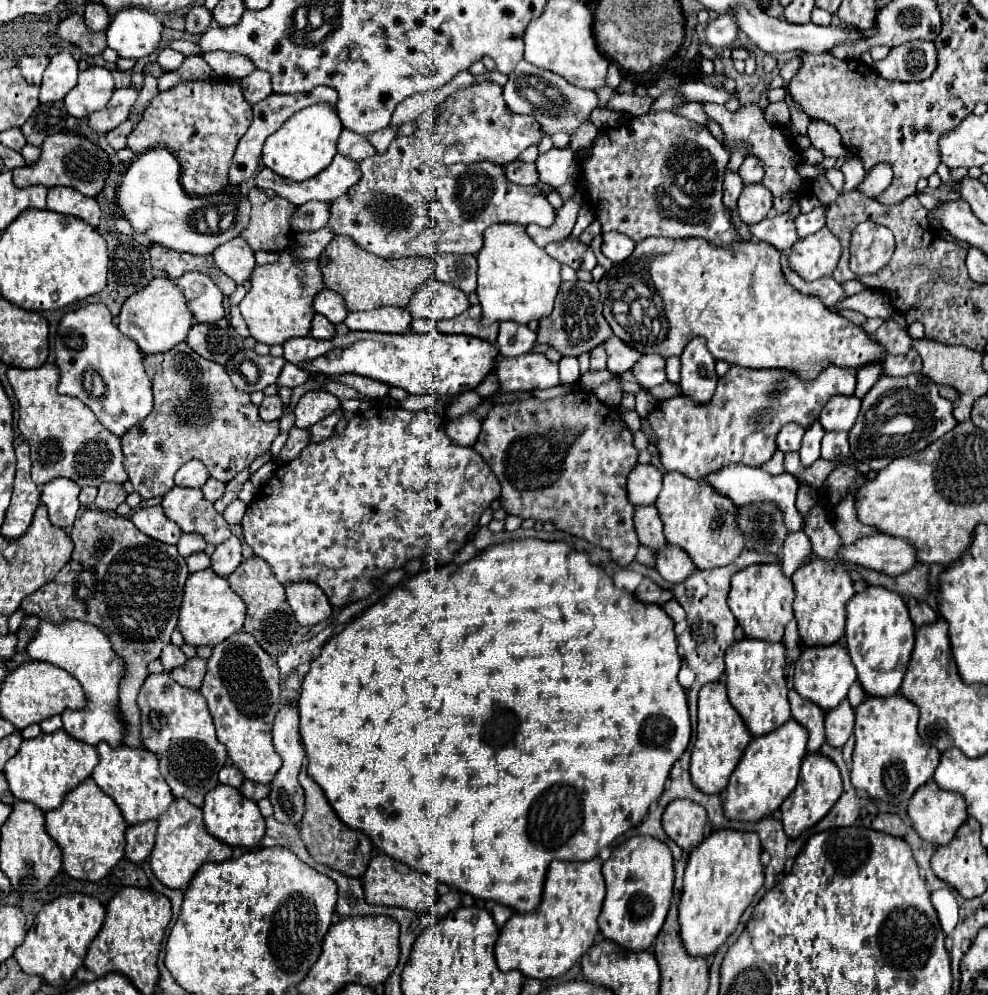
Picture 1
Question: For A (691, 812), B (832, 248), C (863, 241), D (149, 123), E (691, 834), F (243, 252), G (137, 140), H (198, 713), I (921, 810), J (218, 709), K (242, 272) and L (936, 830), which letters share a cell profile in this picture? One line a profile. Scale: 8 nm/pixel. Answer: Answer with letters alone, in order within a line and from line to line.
A E
B
C
D G
F K
H
I L
J

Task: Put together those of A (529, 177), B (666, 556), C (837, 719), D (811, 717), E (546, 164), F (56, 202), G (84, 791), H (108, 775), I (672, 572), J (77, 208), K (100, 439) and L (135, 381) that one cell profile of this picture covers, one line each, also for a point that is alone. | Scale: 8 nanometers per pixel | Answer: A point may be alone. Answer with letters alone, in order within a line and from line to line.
A
B I
C
D
E
F J
G
H
K
L

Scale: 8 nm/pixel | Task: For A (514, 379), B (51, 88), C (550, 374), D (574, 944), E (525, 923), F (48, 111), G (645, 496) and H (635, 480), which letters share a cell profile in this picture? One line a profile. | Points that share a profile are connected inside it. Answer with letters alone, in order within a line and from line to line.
A C
B
D E
F
G H

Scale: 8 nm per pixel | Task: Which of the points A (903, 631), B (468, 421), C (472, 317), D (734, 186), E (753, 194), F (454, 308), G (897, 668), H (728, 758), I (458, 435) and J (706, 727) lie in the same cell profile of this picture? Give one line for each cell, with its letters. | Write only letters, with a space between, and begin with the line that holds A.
A G
B I
C
D
E
F
H J

